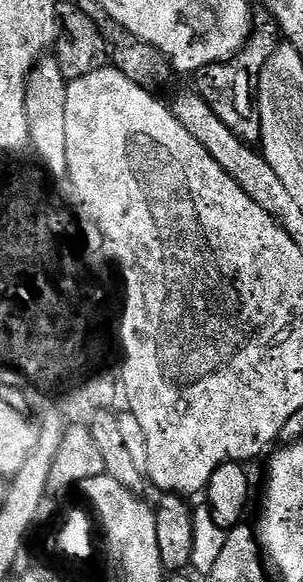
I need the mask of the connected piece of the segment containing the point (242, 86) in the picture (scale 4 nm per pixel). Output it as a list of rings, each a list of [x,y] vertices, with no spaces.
[[[267,18],[260,25],[251,29],[250,35],[244,41],[244,47],[232,57],[231,60],[222,60],[218,64],[211,64],[194,73],[195,91],[200,97],[226,122],[228,129],[236,135],[239,140],[253,146],[260,142],[260,114],[256,110],[256,87],[262,66],[270,54],[274,54],[276,45],[281,43],[282,36],[278,31],[275,19]]]

